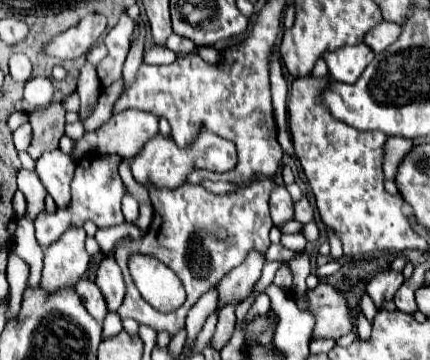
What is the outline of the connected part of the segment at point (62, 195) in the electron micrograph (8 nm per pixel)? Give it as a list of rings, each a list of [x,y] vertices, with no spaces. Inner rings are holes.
[[[60,149],[44,153],[36,161],[36,173],[46,187],[46,191],[52,195],[58,207],[70,205],[70,181],[74,177],[76,161],[68,155],[64,155]]]

